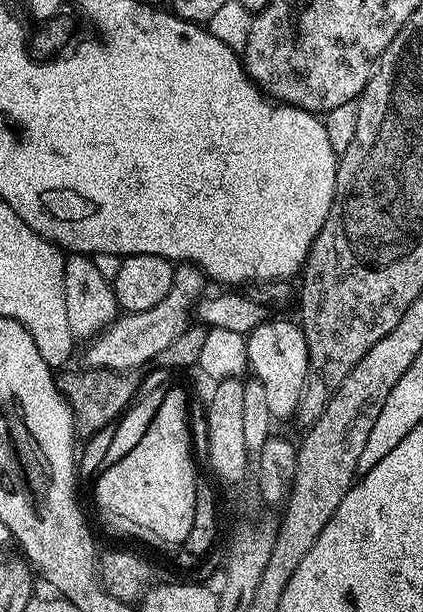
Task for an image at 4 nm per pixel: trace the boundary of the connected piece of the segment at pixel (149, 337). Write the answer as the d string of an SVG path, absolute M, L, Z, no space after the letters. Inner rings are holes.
M178 264L175 267L173 283L169 287L169 292L165 295L164 300L159 305L143 311L128 312L118 316L101 334L94 337L86 344L85 361L88 368L94 370L122 371L129 373L140 370L139 367L145 363L156 360L161 352L169 347L183 335L191 321L195 304L199 302L204 294L203 287L207 285L205 277L198 267L191 264Z

